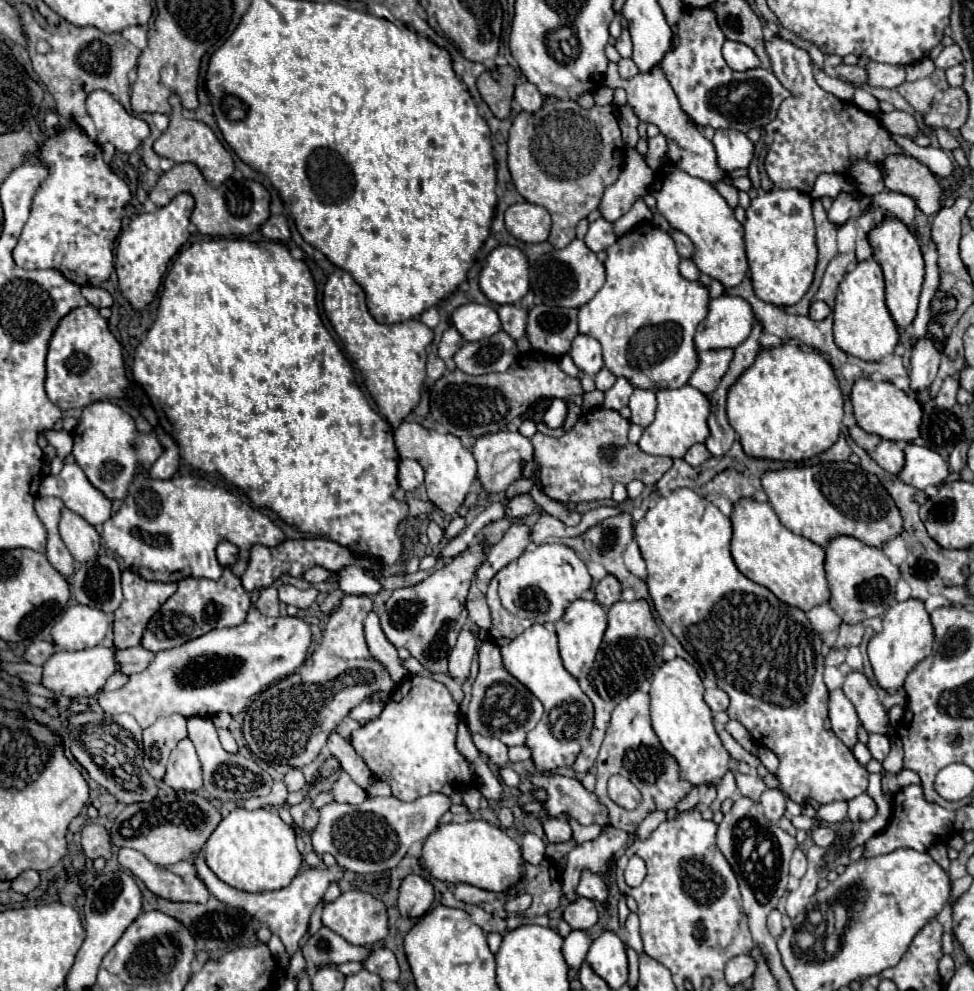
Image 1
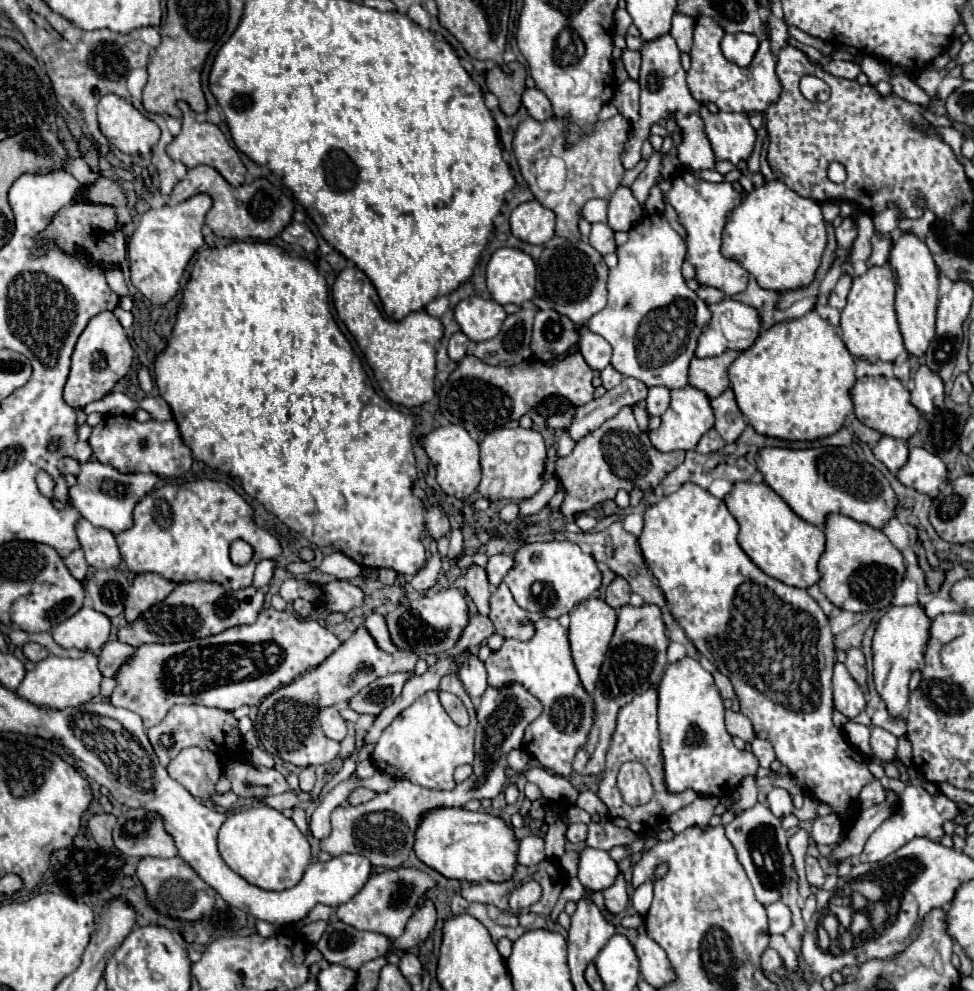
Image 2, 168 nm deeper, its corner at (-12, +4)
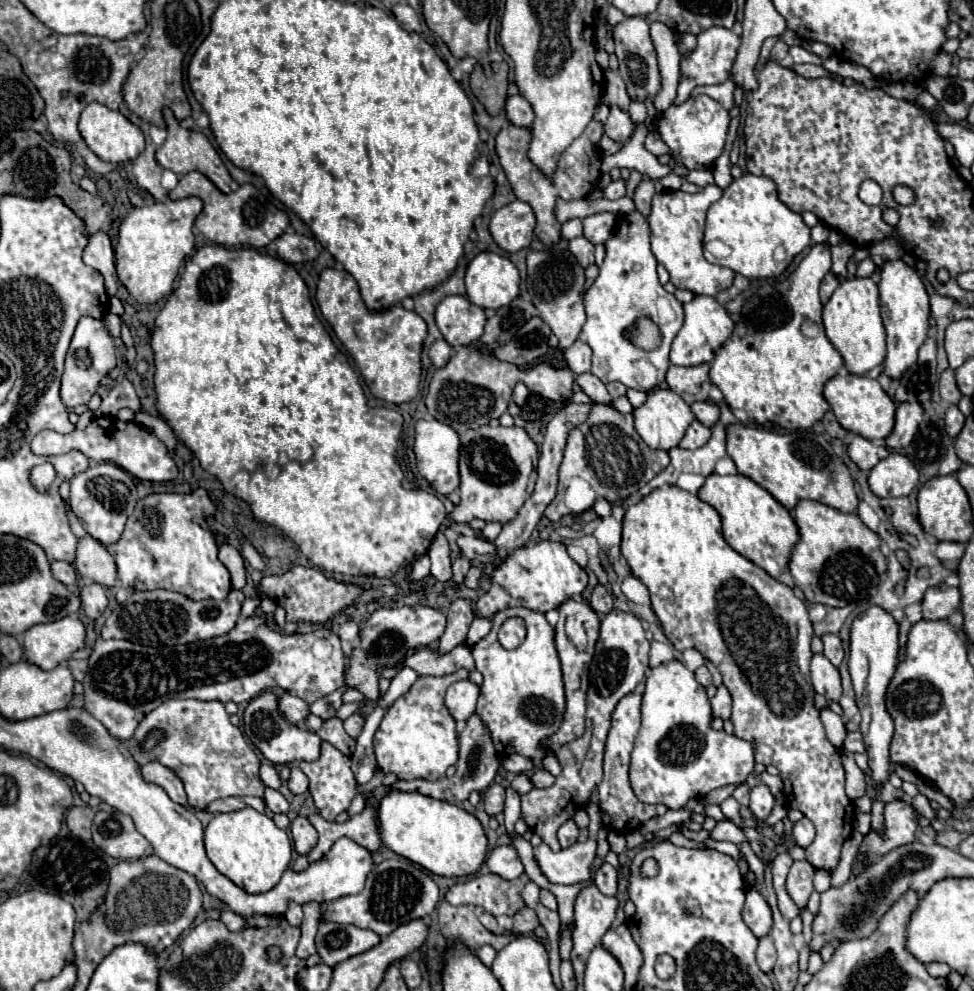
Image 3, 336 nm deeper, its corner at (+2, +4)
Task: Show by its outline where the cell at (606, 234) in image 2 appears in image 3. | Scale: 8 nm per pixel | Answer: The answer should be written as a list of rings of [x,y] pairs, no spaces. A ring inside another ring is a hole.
[[[585,236],[573,238],[573,240],[569,242],[569,250],[577,256],[577,260],[579,260],[579,264],[581,264],[583,268],[587,268],[589,264],[593,264],[593,260],[595,260],[595,256],[593,256],[595,246],[593,246]]]

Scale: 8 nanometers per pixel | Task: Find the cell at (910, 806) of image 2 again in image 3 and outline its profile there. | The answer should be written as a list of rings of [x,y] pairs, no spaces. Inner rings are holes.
[[[891,800],[883,810],[883,828],[869,830],[859,846],[859,858],[877,860],[889,850],[909,844],[917,838],[917,812],[905,800]]]

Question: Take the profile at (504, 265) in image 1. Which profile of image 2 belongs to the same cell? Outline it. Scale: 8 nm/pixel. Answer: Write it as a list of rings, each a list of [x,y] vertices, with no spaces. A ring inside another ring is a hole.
[[[499,248],[485,270],[487,290],[497,304],[517,304],[535,296],[535,262],[517,248]]]

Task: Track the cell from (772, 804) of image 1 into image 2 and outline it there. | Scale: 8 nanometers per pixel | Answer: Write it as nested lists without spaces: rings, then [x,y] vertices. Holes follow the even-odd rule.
[[[771,788],[767,794],[767,806],[771,808],[771,812],[779,818],[789,816],[793,812],[793,802],[787,790],[783,788]]]

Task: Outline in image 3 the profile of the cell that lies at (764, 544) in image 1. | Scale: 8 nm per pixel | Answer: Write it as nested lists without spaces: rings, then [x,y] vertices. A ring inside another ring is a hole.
[[[711,474],[697,496],[719,512],[723,520],[723,538],[735,552],[763,568],[773,578],[779,578],[789,568],[791,550],[801,538],[799,528],[791,512],[783,508],[767,490],[741,474]]]

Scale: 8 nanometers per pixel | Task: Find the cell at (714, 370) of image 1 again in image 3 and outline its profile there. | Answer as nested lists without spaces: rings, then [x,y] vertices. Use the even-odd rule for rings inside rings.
[[[709,364],[699,366],[669,366],[667,384],[673,392],[677,392],[687,404],[709,398],[709,388],[713,386],[709,380]]]

